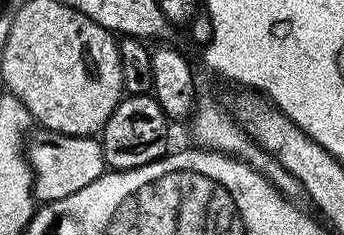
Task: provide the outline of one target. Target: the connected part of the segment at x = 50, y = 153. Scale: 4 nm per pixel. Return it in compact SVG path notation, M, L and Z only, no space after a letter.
M54 135L40 139L26 151L28 166L32 168L32 190L37 200L45 204L70 197L78 189L86 189L90 181L98 181L105 174L106 166L100 139L87 135Z

